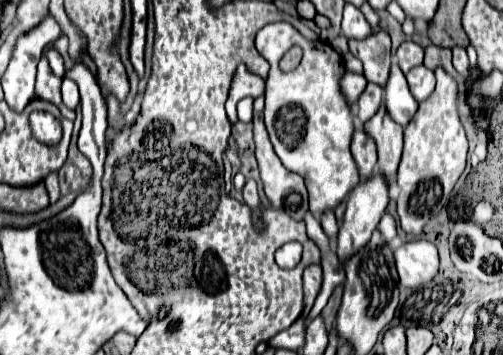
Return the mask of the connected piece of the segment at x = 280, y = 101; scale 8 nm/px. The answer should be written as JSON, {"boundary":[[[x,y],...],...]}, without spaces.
{"boundary":[[[297,32],[297,46],[303,50],[301,64],[291,72],[269,72],[265,90],[265,126],[275,148],[275,154],[287,170],[295,170],[305,178],[309,190],[309,210],[313,216],[321,216],[327,210],[335,210],[349,190],[359,182],[359,170],[351,156],[349,144],[353,136],[353,110],[341,92],[341,78],[345,74],[343,56],[321,40],[311,42]]]}

